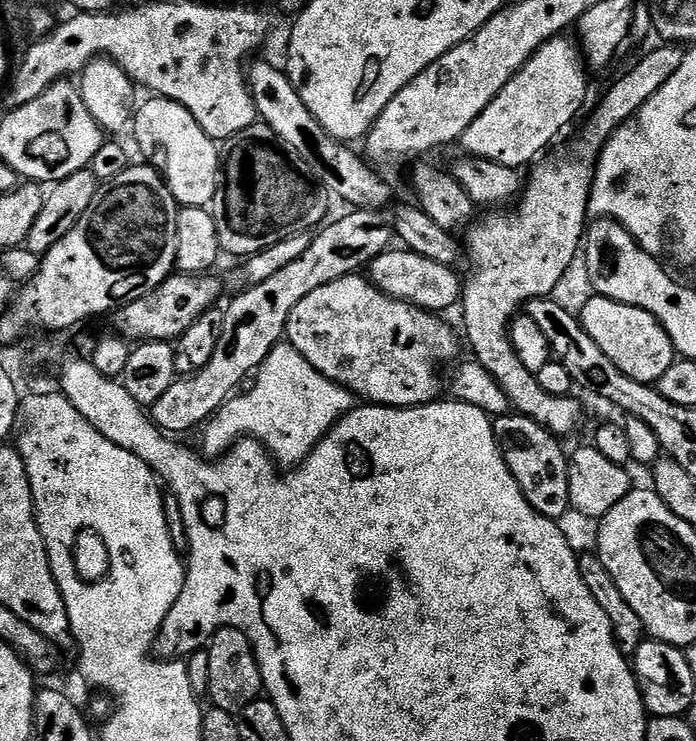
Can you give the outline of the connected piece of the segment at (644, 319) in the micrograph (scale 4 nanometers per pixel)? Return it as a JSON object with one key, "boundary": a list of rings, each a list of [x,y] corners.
{"boundary":[[[592,294],[578,315],[586,334],[598,342],[598,350],[602,350],[602,354],[606,354],[606,358],[610,358],[610,362],[614,362],[614,366],[634,382],[655,385],[678,358],[676,348],[670,342],[670,334],[666,334],[658,318],[638,306]]]}

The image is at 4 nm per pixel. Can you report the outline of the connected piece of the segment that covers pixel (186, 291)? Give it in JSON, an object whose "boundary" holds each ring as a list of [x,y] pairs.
{"boundary":[[[173,274],[162,281],[150,294],[123,305],[115,313],[116,328],[119,335],[132,342],[145,340],[175,341],[209,308],[217,303],[220,284],[212,274]]]}

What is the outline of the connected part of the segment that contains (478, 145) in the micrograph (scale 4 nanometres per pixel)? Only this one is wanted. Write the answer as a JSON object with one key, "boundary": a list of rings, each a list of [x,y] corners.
{"boundary":[[[561,34],[545,42],[524,63],[522,70],[502,86],[494,102],[470,122],[458,141],[467,155],[523,169],[523,164],[531,165],[537,159],[535,156],[575,118],[576,111],[588,96],[589,73],[585,71],[586,64],[577,41],[568,38]]]}

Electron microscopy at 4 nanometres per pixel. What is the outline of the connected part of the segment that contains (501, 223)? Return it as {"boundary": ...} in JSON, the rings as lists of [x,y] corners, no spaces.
{"boundary":[[[564,156],[557,164],[537,163],[531,169],[532,177],[527,177],[522,188],[520,208],[511,210],[488,210],[484,217],[473,219],[467,225],[468,244],[466,240],[466,256],[476,267],[476,273],[467,277],[462,288],[462,305],[465,312],[465,324],[462,334],[468,338],[468,344],[472,347],[471,354],[474,360],[485,368],[490,377],[502,388],[509,399],[511,407],[521,416],[529,416],[534,422],[538,422],[543,428],[547,428],[553,436],[565,438],[571,432],[580,428],[584,420],[584,408],[572,396],[555,396],[546,394],[542,386],[538,386],[536,374],[526,370],[522,358],[518,358],[518,350],[514,350],[512,341],[511,323],[518,313],[532,300],[543,296],[551,297],[552,292],[564,280],[564,275],[572,268],[572,263],[577,263],[578,253],[582,248],[582,241],[586,236],[586,225],[590,220],[588,203],[592,197],[592,182],[594,172],[587,168],[580,160],[571,160]]]}

